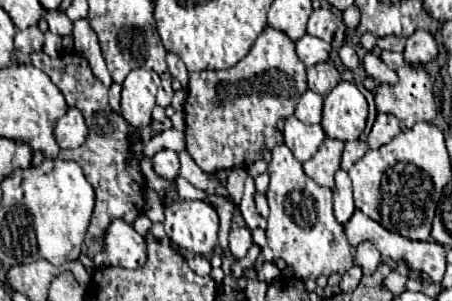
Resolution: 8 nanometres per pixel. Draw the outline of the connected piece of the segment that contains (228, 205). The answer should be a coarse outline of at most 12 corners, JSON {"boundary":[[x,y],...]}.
{"boundary":[[209,195],[207,201],[221,217],[219,249],[229,255],[227,235],[231,229],[233,203],[225,197]]}

